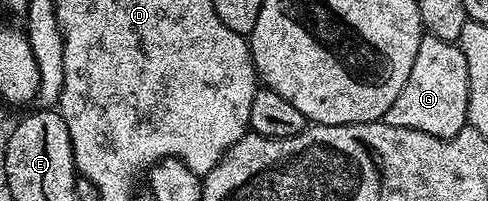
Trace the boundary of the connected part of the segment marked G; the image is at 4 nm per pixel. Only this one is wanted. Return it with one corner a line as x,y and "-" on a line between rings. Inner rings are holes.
425,35
421,47
417,47
417,59
413,59
413,71
401,87
401,95
393,99
393,107
381,118
387,125
405,127
413,131
425,131
425,135
452,137
457,131
468,128
469,67
465,67
465,55
458,44
445,39

